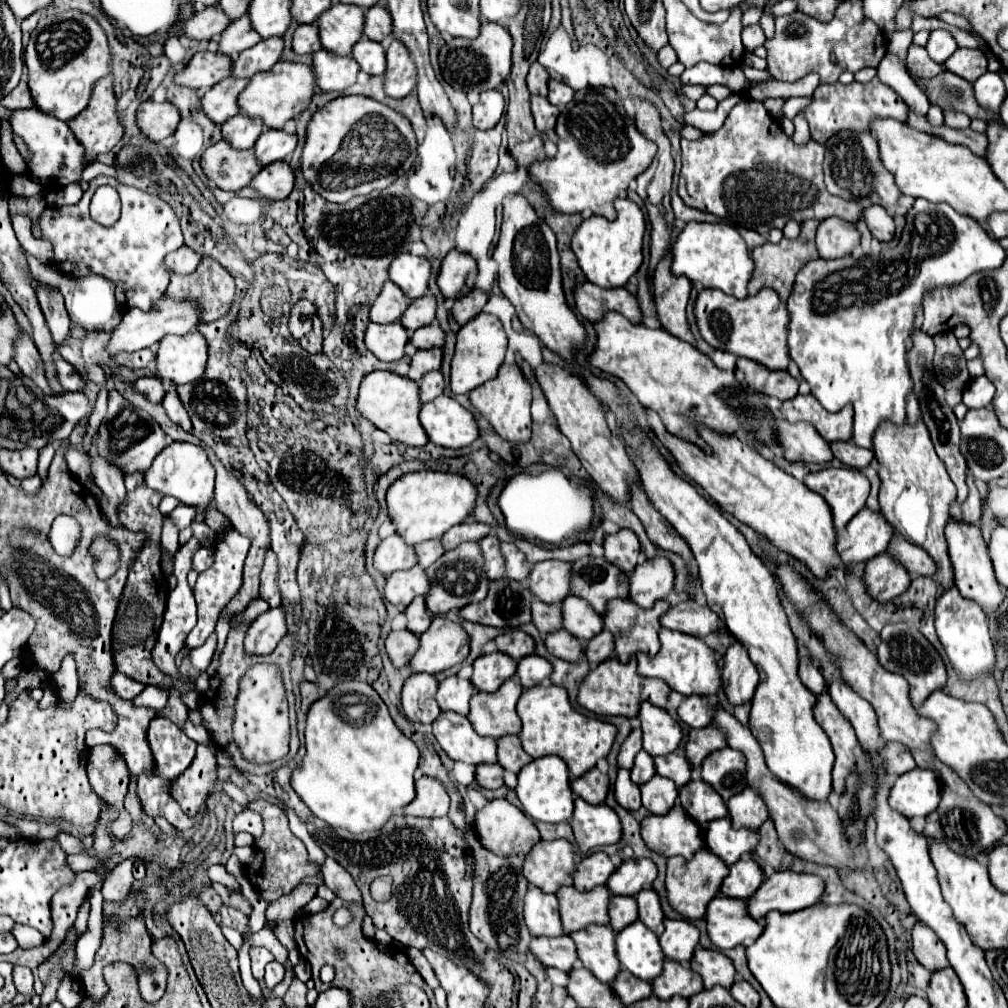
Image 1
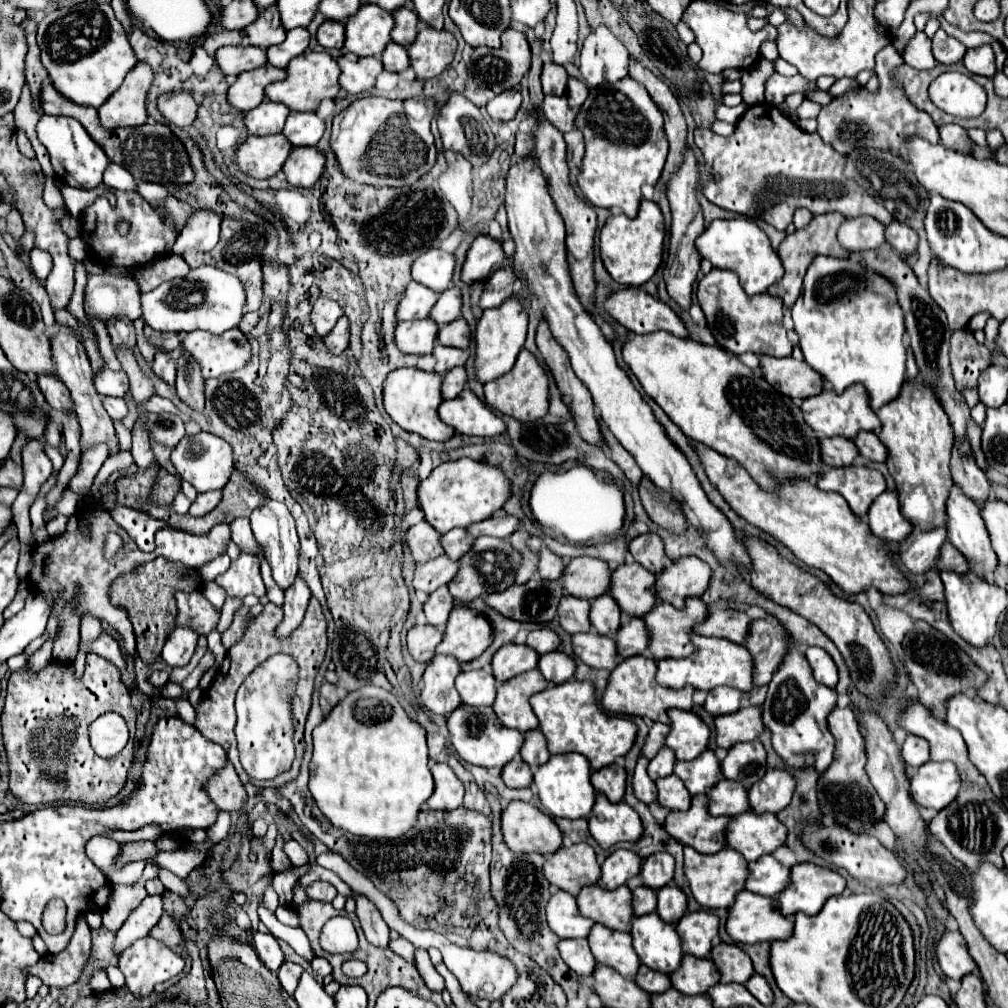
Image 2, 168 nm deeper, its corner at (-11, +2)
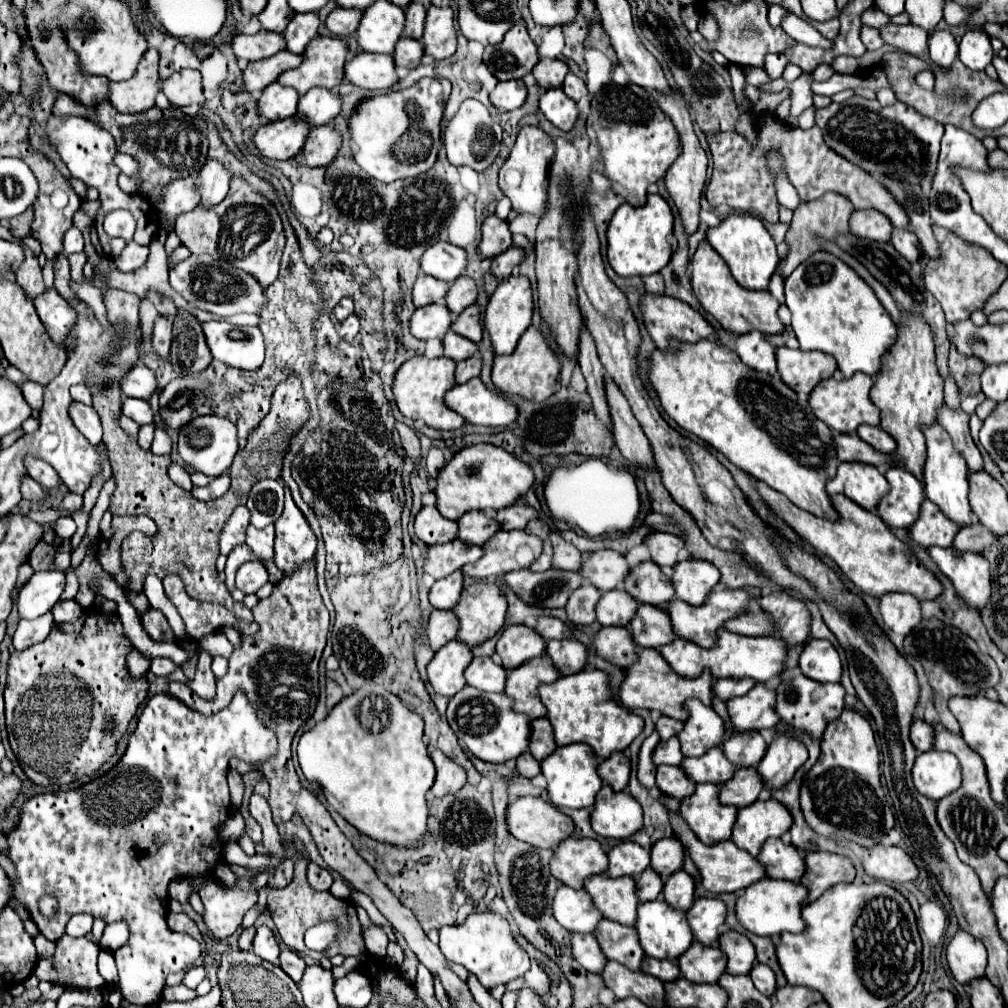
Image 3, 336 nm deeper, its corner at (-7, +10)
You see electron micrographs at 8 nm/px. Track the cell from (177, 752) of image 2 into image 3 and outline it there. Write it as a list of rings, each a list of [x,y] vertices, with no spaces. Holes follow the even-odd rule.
[[[158,693],[154,695],[142,715],[138,717],[138,725],[134,729],[134,733],[130,735],[128,739],[128,747],[126,747],[126,753],[122,755],[122,759],[118,761],[116,767],[112,767],[106,775],[86,783],[84,787],[78,787],[78,789],[72,789],[72,791],[58,791],[58,793],[40,793],[40,795],[34,795],[30,797],[24,807],[22,807],[22,815],[20,815],[20,825],[6,837],[8,839],[8,845],[10,845],[10,851],[6,853],[14,865],[16,865],[16,871],[18,871],[18,879],[12,883],[14,887],[14,899],[12,901],[20,901],[26,905],[26,909],[30,911],[32,915],[32,921],[38,925],[40,933],[50,939],[50,941],[58,941],[62,935],[64,935],[64,927],[66,923],[70,921],[72,915],[76,913],[88,913],[92,917],[100,917],[102,921],[106,923],[114,923],[114,921],[124,921],[128,925],[128,931],[130,931],[130,937],[128,941],[114,951],[114,959],[116,959],[116,967],[118,967],[118,977],[120,977],[120,991],[122,991],[122,997],[128,999],[130,1003],[136,1003],[136,1005],[152,1005],[160,999],[162,995],[162,989],[166,985],[166,977],[170,973],[178,973],[178,971],[186,971],[198,957],[200,957],[200,943],[194,941],[190,935],[182,935],[182,933],[174,933],[168,929],[166,925],[166,915],[168,915],[168,885],[170,881],[174,881],[176,877],[204,877],[208,883],[204,883],[198,891],[202,903],[204,903],[204,923],[206,927],[214,933],[214,935],[220,935],[220,939],[226,939],[230,937],[242,923],[242,917],[246,915],[246,911],[250,907],[256,905],[258,901],[258,893],[256,891],[242,891],[238,887],[228,887],[224,883],[218,883],[216,881],[216,875],[214,875],[214,869],[216,865],[222,861],[222,849],[224,849],[224,841],[220,839],[220,833],[218,829],[222,827],[222,823],[228,819],[230,815],[230,793],[228,793],[228,787],[226,787],[226,771],[228,771],[228,761],[230,757],[242,757],[244,761],[264,761],[268,757],[272,757],[276,753],[276,735],[256,717],[256,709],[252,709],[252,705],[248,705],[248,699],[244,697],[244,693],[236,693],[236,697],[232,699],[232,703],[228,705],[228,709],[223,709],[216,713],[214,717],[206,717],[190,707],[186,707],[180,699],[168,695],[168,693]],[[138,771],[140,771],[140,777],[138,777]],[[160,787],[160,789],[158,789]],[[154,791],[160,791],[158,799],[156,799],[156,793]],[[156,799],[156,801],[152,801]],[[44,895],[52,895],[56,897],[58,901],[58,911],[54,917],[44,917],[38,909],[38,901],[40,897]]]

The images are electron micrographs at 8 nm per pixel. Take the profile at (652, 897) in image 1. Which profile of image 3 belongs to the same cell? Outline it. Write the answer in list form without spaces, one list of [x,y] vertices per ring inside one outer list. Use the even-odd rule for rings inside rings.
[[[680,869],[672,877],[668,877],[662,889],[662,895],[668,901],[668,905],[672,905],[674,909],[686,911],[694,903],[694,889],[696,889],[694,879],[686,871]]]

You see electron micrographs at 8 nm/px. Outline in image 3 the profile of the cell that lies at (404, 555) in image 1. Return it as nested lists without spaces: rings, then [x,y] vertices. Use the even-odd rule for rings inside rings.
[[[422,507],[414,521],[416,535],[428,545],[448,543],[458,537],[458,521],[450,521],[440,515],[436,507]]]

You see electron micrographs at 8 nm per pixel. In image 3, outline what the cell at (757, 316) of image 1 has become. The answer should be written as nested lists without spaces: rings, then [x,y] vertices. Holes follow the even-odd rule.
[[[706,239],[698,245],[690,263],[690,271],[692,271],[692,287],[700,305],[710,315],[714,315],[724,329],[738,335],[744,335],[750,331],[760,331],[764,335],[778,335],[784,331],[784,325],[776,313],[778,301],[768,291],[748,291],[740,287],[734,281],[726,261],[712,249],[712,245]]]

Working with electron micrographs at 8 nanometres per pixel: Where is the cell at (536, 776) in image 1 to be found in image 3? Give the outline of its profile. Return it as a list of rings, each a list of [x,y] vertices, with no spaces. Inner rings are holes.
[[[572,743],[558,747],[552,755],[542,761],[542,773],[548,781],[548,797],[556,807],[582,809],[592,807],[596,801],[596,793],[602,787],[602,779],[598,775],[598,757],[586,743]]]

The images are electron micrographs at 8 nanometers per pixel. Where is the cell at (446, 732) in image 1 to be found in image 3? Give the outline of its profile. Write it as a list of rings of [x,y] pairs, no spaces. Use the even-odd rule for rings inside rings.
[[[466,685],[462,691],[458,691],[450,703],[448,703],[448,723],[452,727],[452,731],[456,733],[456,737],[460,741],[464,741],[464,745],[470,749],[470,753],[482,761],[488,763],[506,763],[508,759],[516,759],[518,755],[522,755],[528,749],[530,743],[530,717],[526,713],[516,713],[512,711],[512,699],[506,693],[486,693],[486,691],[478,691],[470,685]]]

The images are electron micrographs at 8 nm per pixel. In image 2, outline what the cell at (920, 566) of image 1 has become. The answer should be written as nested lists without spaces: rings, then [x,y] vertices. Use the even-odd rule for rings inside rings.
[[[944,541],[944,545],[940,547],[940,555],[938,555],[934,567],[938,571],[952,571],[952,573],[966,573],[968,571],[968,565],[966,565],[962,553],[950,541]]]

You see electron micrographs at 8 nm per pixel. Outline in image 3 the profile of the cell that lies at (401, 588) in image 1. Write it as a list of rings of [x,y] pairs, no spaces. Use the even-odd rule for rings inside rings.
[[[454,539],[444,545],[432,545],[424,563],[424,573],[442,579],[468,563],[476,563],[482,555],[484,551],[480,545],[472,545],[462,539]]]

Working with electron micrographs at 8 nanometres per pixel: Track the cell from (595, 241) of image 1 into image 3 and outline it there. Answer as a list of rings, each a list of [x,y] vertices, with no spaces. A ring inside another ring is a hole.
[[[650,193],[644,207],[632,207],[624,203],[618,207],[608,227],[608,261],[620,277],[652,275],[668,265],[672,257],[672,245],[668,237],[674,229],[674,215],[668,201],[660,193]]]

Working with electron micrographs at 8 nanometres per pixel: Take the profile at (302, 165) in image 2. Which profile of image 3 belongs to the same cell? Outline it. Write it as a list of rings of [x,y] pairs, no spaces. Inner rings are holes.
[[[320,125],[312,127],[312,133],[308,135],[306,147],[304,147],[304,157],[300,157],[302,165],[308,167],[322,167],[330,165],[330,161],[336,157],[336,153],[342,147],[342,135],[334,127]]]

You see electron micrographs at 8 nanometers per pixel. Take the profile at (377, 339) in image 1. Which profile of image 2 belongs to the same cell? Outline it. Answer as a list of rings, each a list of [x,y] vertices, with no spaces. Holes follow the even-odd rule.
[[[432,319],[400,321],[394,331],[394,343],[402,353],[426,355],[434,347],[436,333],[438,333],[438,325]]]

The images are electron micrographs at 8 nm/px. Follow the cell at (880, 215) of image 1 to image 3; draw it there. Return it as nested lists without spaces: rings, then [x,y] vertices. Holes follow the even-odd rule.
[[[894,229],[890,243],[910,263],[916,263],[922,257],[922,251],[918,247],[920,245],[918,243],[918,237],[910,229]]]

